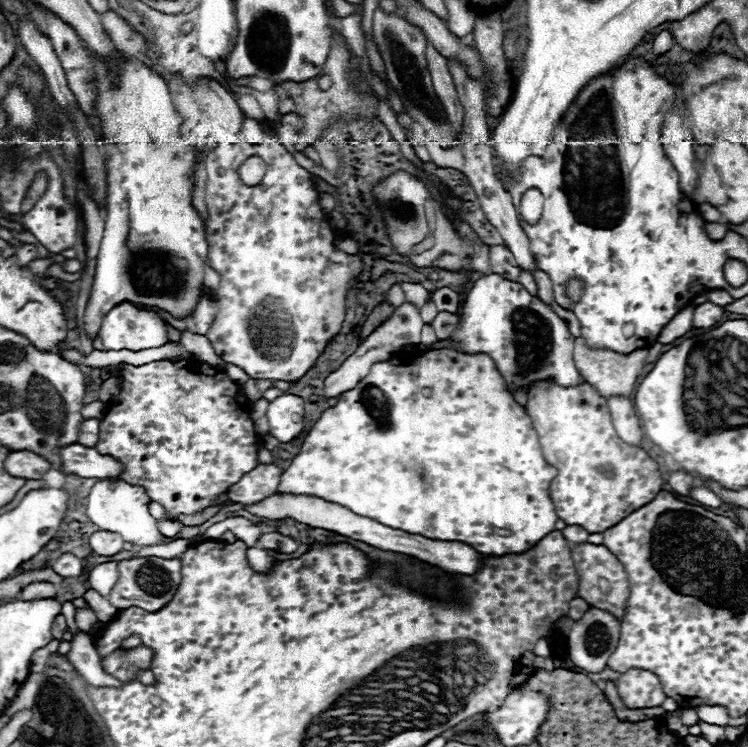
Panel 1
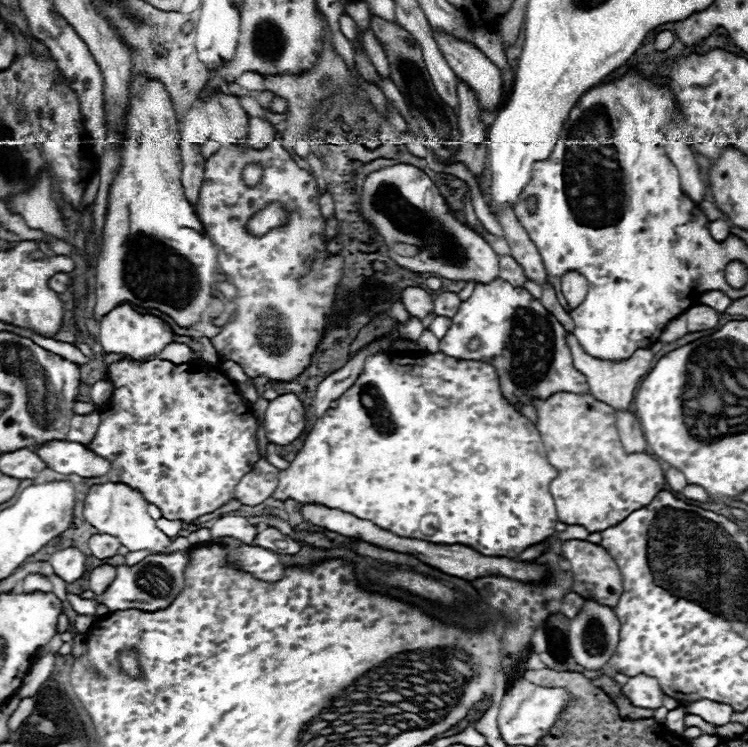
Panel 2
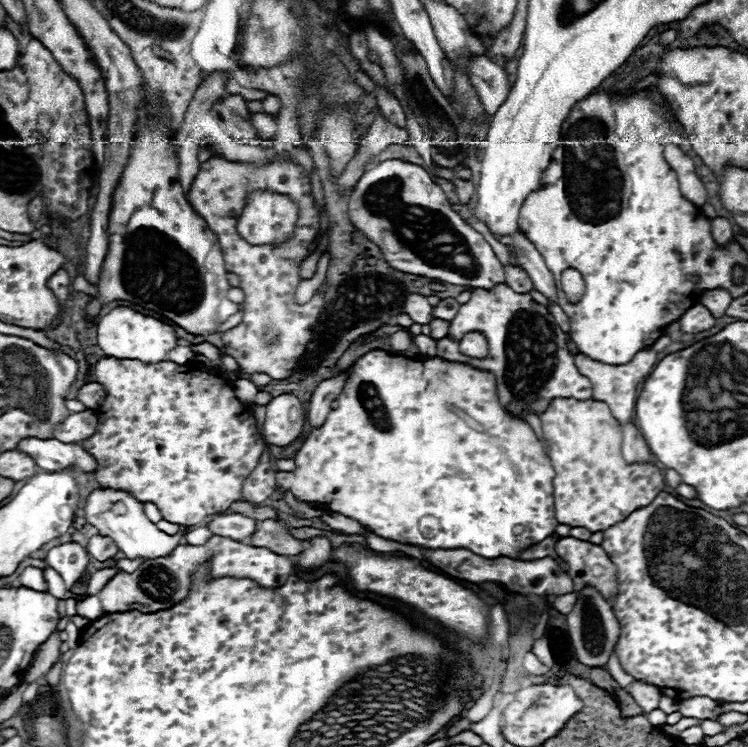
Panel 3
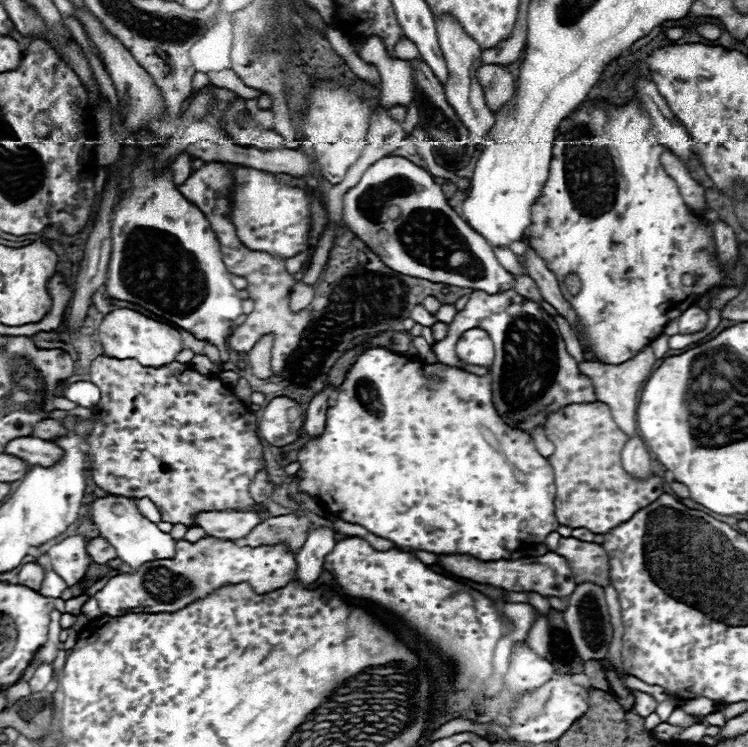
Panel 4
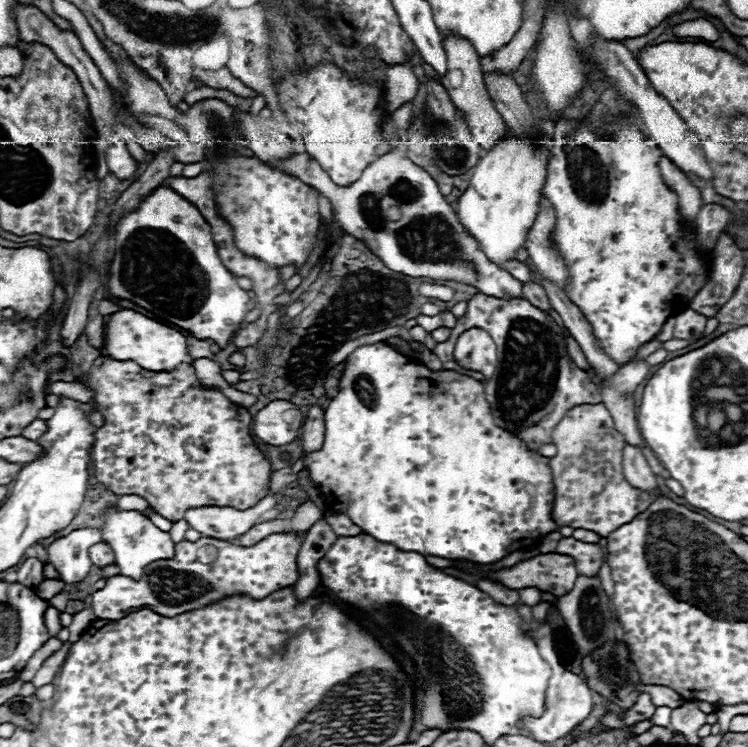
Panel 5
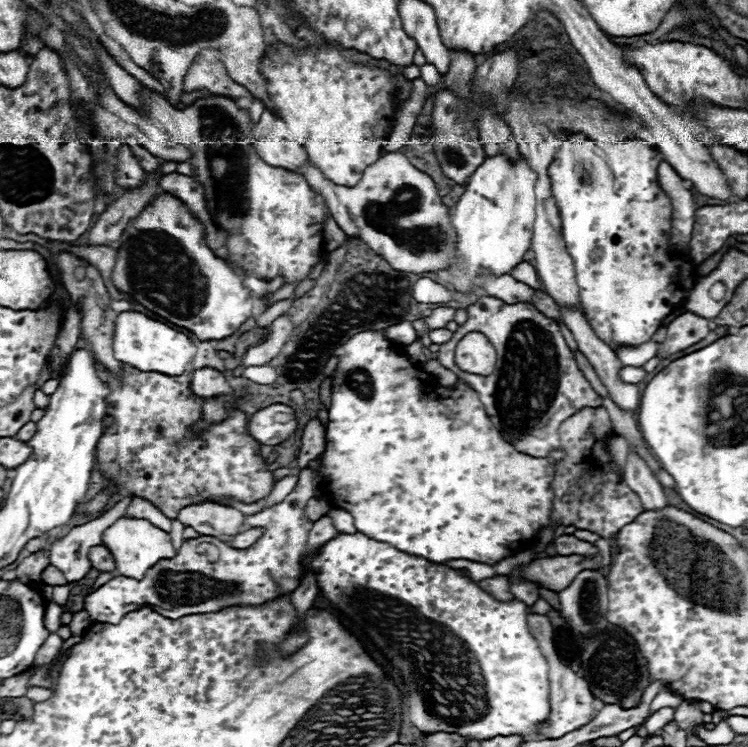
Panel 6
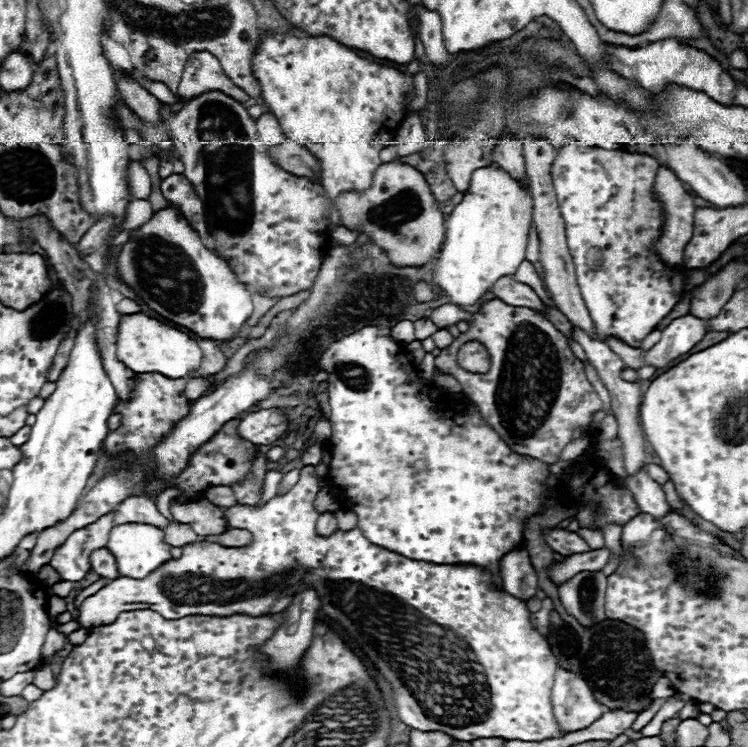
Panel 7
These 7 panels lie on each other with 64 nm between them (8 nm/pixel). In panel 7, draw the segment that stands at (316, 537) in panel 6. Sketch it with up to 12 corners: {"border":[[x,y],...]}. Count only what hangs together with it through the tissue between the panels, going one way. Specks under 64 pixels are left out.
{"border":[[332,512],[318,516],[316,532],[320,536],[330,536],[336,532],[336,518]]}

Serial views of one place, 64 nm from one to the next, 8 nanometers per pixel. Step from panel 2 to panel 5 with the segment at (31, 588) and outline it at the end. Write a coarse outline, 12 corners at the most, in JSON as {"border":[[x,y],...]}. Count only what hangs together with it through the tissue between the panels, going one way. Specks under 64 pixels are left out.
{"border":[[28,558],[18,568],[18,582],[36,588],[44,564]]}

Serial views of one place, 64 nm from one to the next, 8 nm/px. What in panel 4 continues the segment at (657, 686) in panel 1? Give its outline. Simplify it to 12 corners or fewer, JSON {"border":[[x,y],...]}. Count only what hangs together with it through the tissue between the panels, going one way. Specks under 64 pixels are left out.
{"border":[[634,690],[634,712],[646,718],[656,710],[656,700],[650,694]]}

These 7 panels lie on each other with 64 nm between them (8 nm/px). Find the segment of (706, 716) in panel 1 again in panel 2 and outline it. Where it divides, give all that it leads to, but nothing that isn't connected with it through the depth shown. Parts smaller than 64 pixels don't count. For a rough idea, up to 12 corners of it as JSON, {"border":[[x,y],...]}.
{"border":[[708,700],[684,706],[686,714],[696,714],[716,726],[726,724],[730,706]]}

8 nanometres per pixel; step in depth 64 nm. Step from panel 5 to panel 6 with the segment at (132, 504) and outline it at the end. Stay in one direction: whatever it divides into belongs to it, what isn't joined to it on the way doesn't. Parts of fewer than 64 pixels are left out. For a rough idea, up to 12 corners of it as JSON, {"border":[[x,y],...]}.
{"border":[[124,496],[102,518],[52,544],[50,564],[68,582],[88,574],[90,548],[130,506]]}

